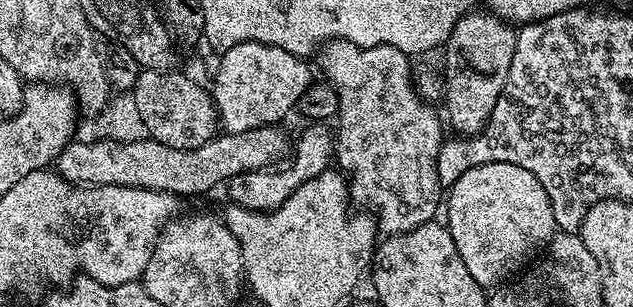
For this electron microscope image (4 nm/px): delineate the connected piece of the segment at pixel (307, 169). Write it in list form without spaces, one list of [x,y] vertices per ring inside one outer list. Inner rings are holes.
[[[313,122],[305,127],[309,128],[303,129],[301,137],[295,140],[295,155],[284,167],[280,170],[260,168],[254,172],[244,172],[234,176],[227,184],[230,196],[228,199],[232,203],[242,204],[245,208],[254,208],[257,212],[271,212],[278,208],[284,200],[291,198],[291,194],[299,186],[303,186],[303,182],[327,171],[335,152],[334,133],[331,131],[330,125],[325,122]],[[281,170],[282,172],[277,172]]]

